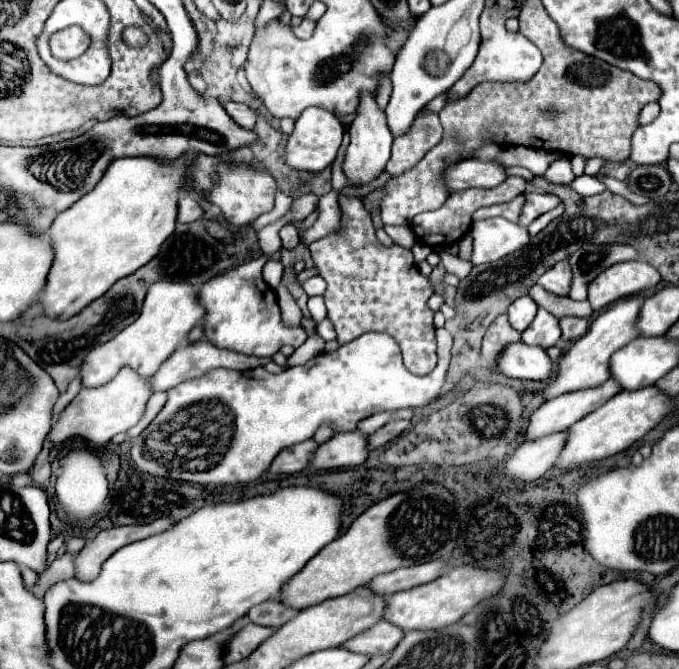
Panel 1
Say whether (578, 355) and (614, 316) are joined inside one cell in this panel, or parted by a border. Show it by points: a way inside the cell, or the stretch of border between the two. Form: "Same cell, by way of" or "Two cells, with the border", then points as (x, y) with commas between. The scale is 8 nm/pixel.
Same cell, by way of (578, 354)

